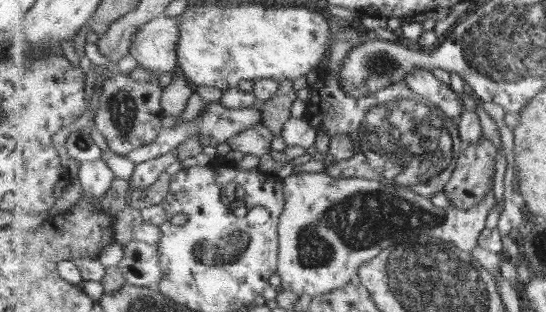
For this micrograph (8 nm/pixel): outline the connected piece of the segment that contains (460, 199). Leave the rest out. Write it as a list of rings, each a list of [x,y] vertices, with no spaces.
[[[484,135],[478,143],[472,143],[464,149],[462,162],[444,190],[453,200],[454,207],[471,210],[486,197],[492,188],[490,181],[496,173],[497,154],[494,143]]]

